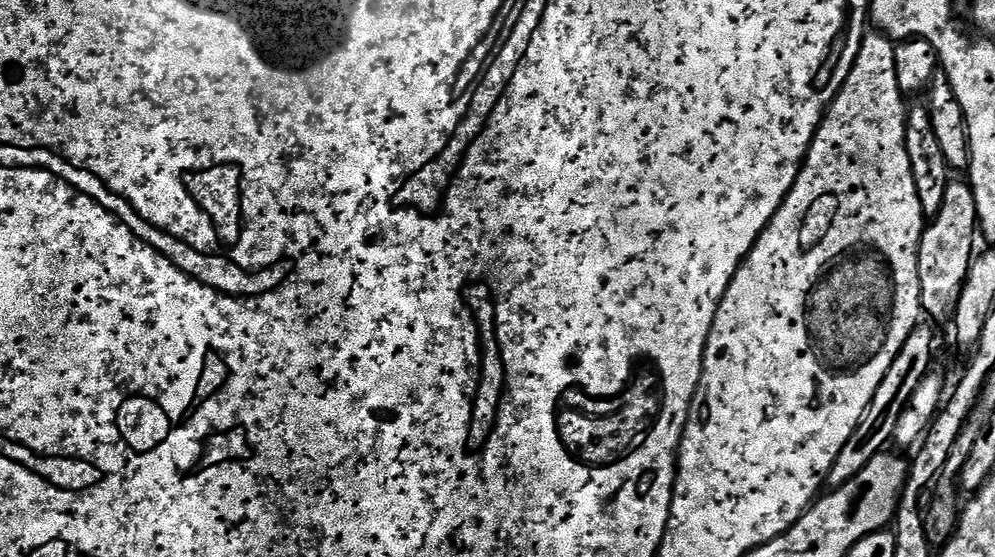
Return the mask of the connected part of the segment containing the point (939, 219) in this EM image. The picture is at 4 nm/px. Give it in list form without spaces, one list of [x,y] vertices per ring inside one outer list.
[[[951,179],[946,188],[942,210],[925,227],[919,244],[918,272],[920,306],[923,313],[936,322],[948,323],[955,317],[958,298],[964,289],[965,279],[969,274],[976,249],[974,244],[978,240],[979,220],[977,218],[977,204],[971,185],[963,179]]]

